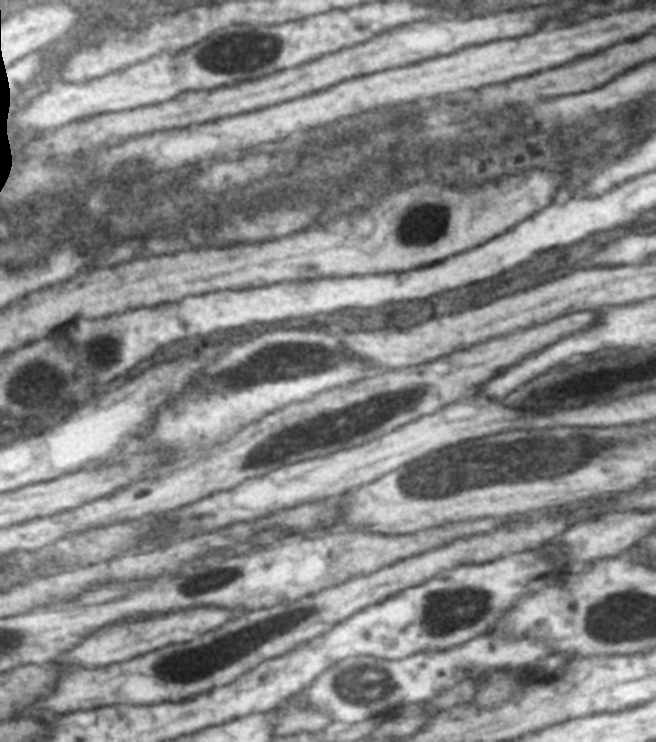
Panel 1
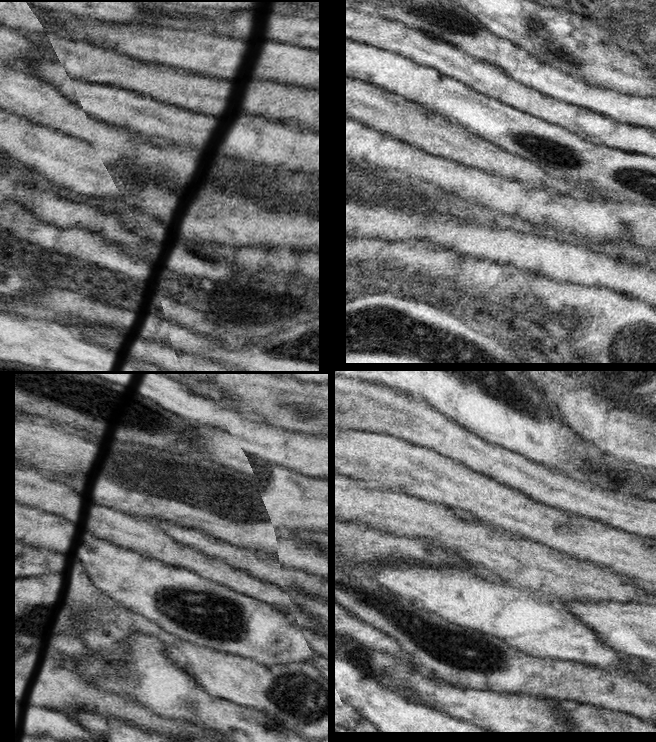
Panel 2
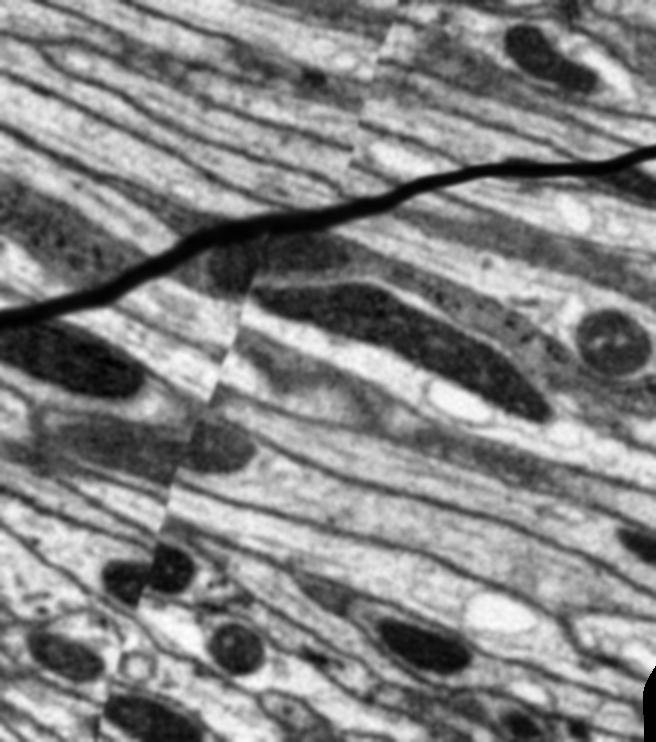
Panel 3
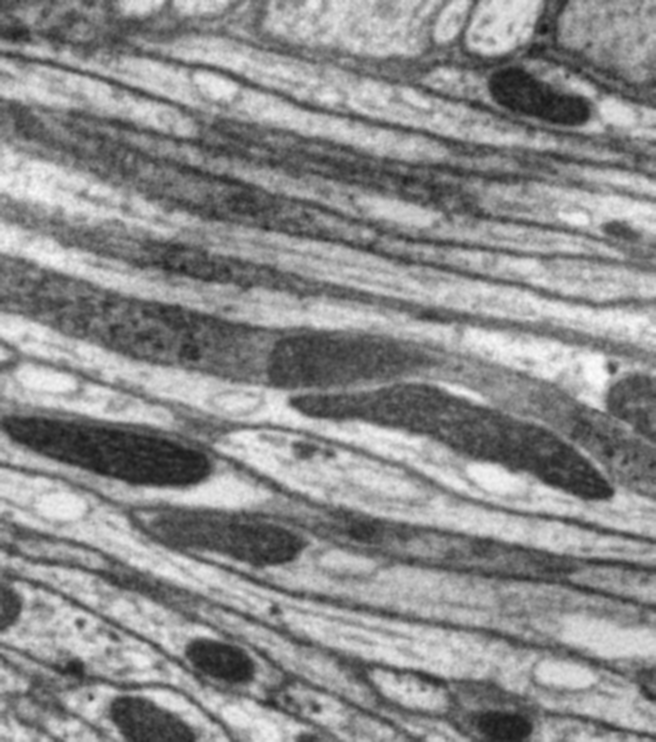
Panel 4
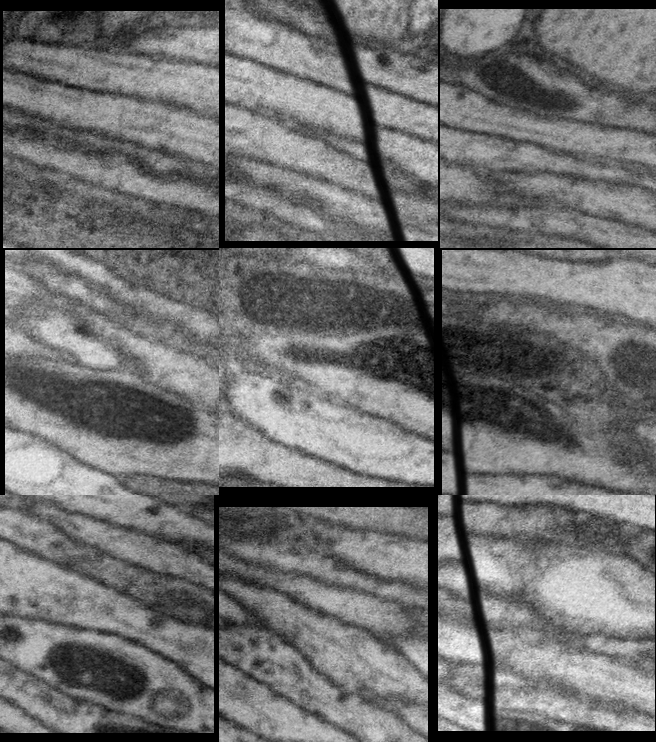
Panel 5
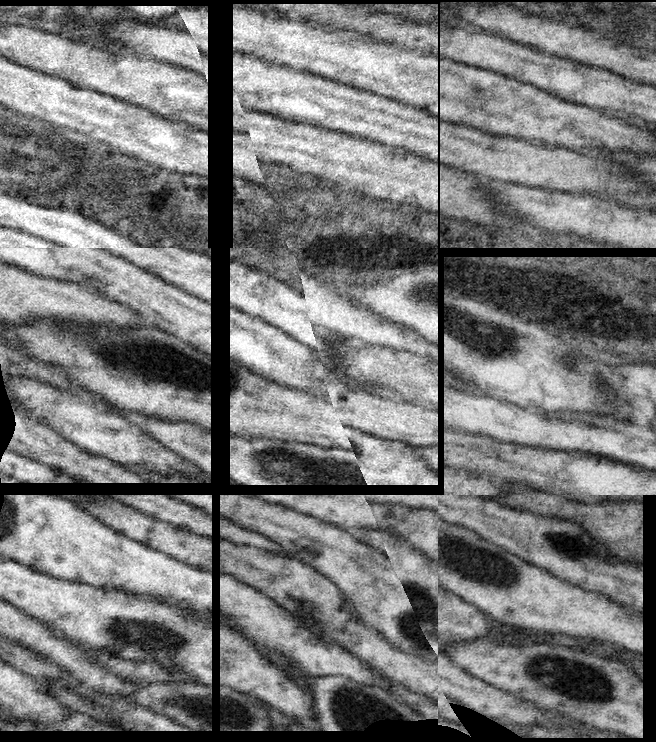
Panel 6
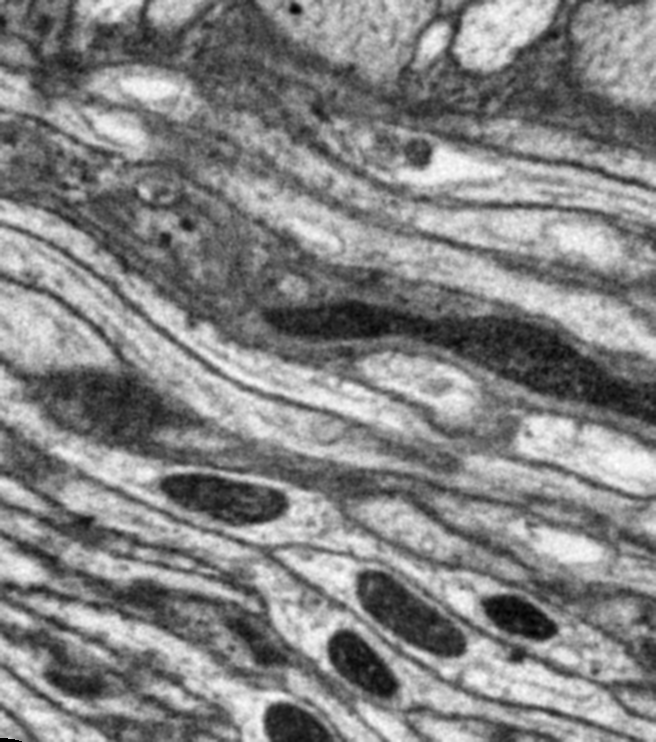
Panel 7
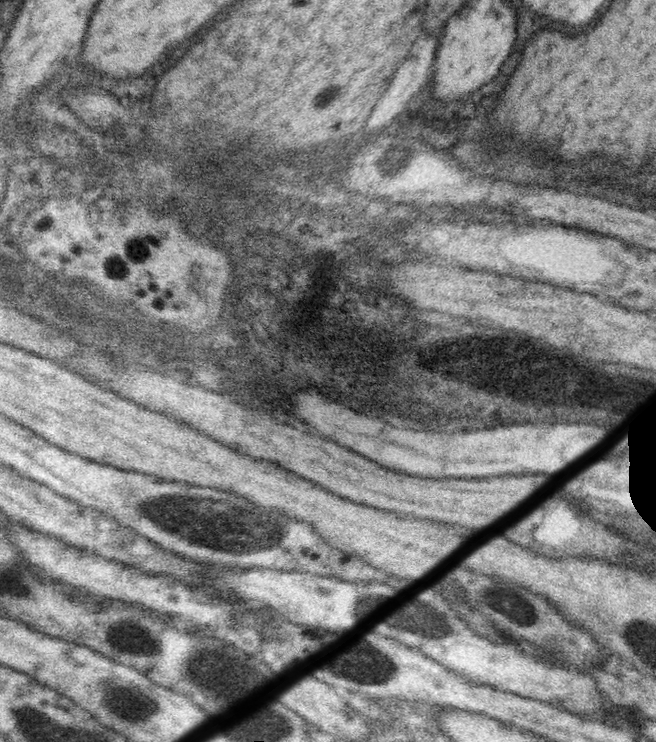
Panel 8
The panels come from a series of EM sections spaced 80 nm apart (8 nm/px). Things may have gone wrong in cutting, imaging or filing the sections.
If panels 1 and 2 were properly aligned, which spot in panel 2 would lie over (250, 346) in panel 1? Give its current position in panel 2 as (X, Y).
(415, 312)

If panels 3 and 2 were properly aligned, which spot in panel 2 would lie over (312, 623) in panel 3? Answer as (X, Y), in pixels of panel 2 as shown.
(351, 632)

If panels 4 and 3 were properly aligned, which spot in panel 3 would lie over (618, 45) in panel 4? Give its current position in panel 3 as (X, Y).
(636, 23)

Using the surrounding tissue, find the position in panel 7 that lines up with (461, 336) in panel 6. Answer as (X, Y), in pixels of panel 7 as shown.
(415, 380)

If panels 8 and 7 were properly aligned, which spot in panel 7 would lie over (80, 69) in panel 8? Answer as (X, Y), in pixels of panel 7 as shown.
(124, 57)

